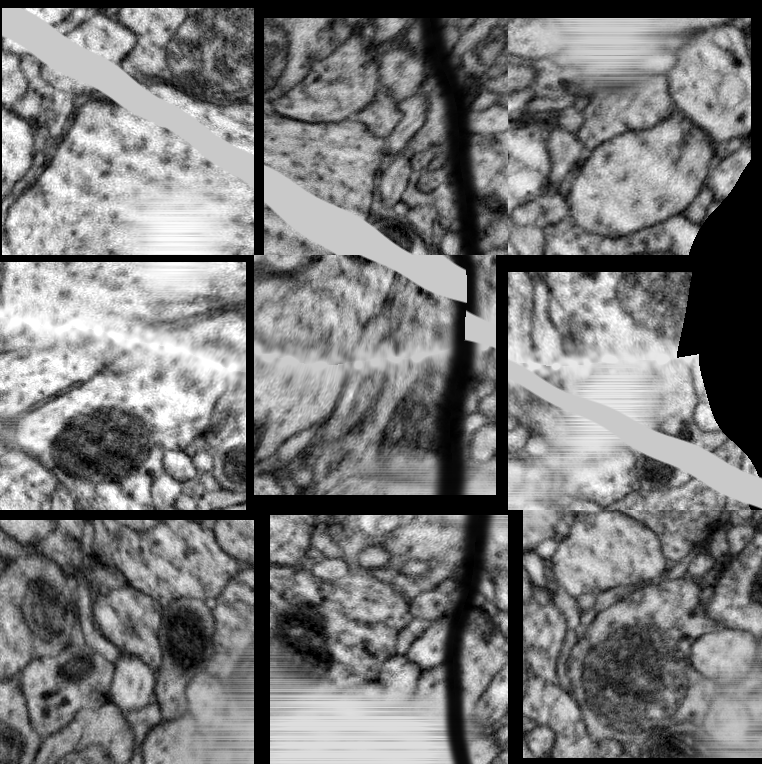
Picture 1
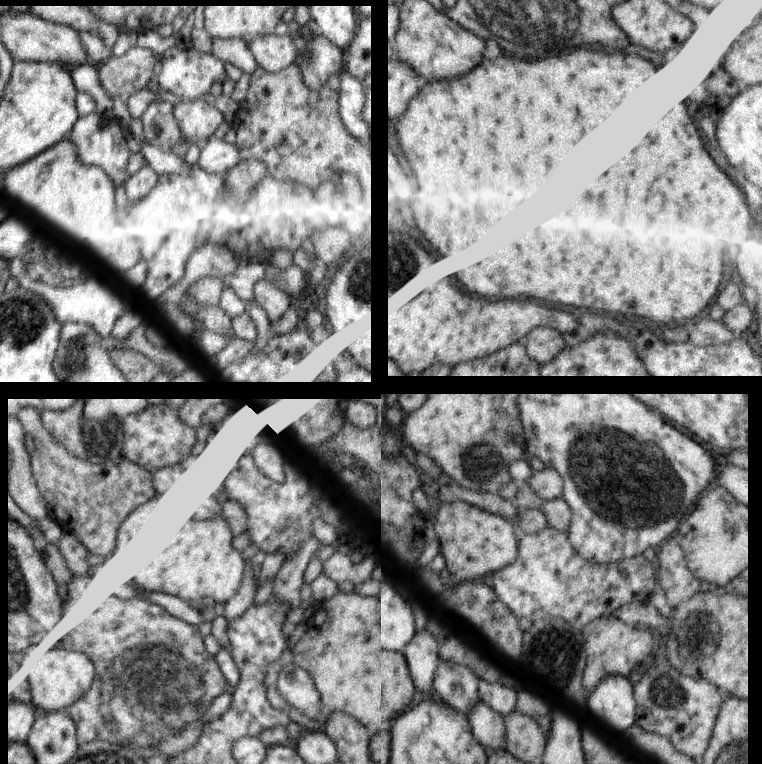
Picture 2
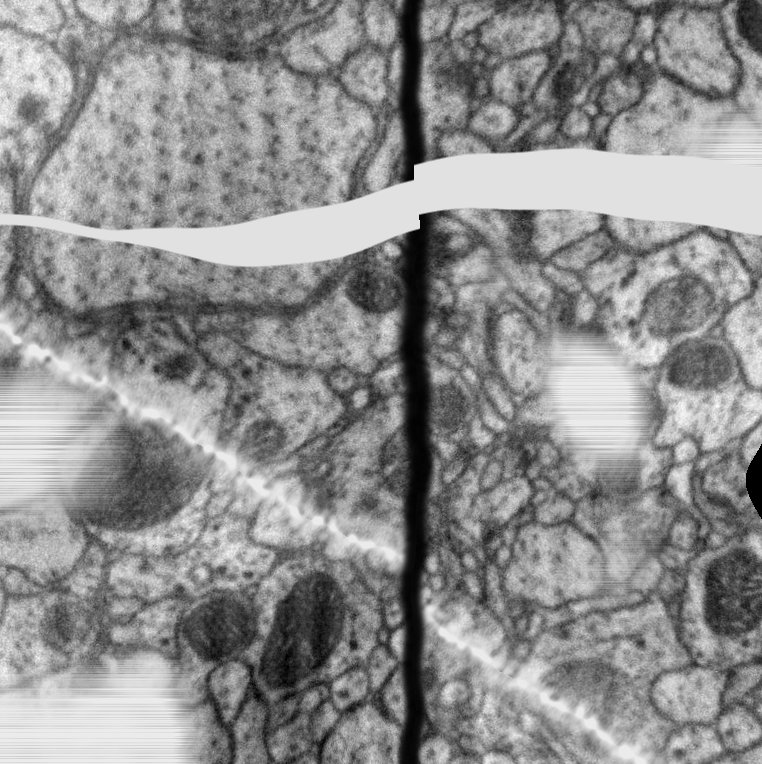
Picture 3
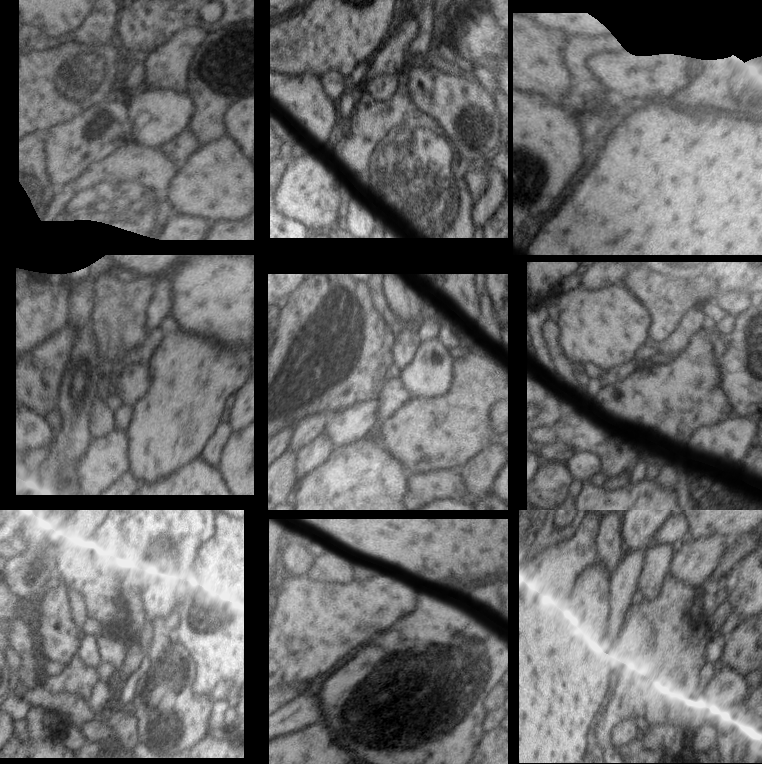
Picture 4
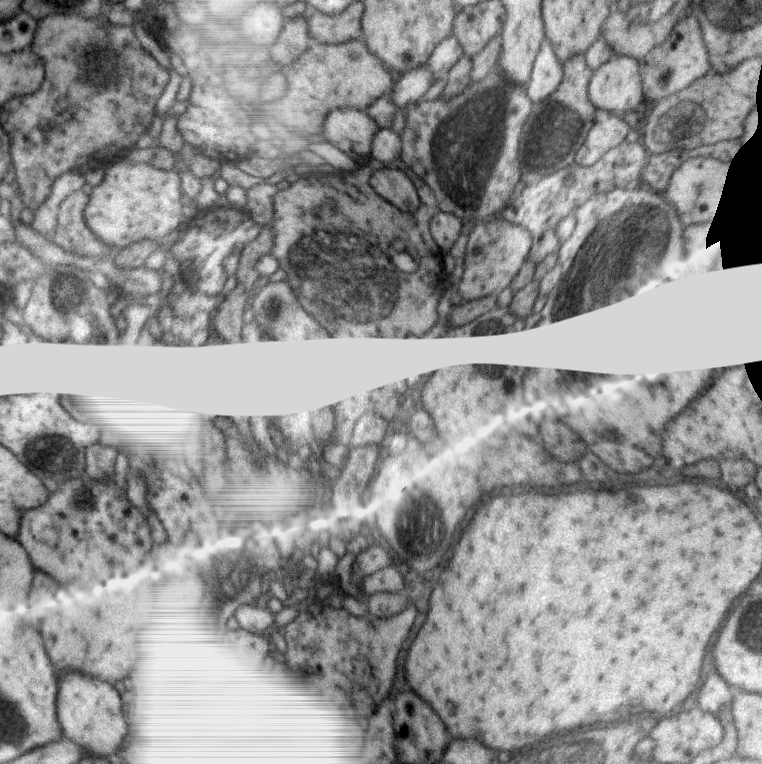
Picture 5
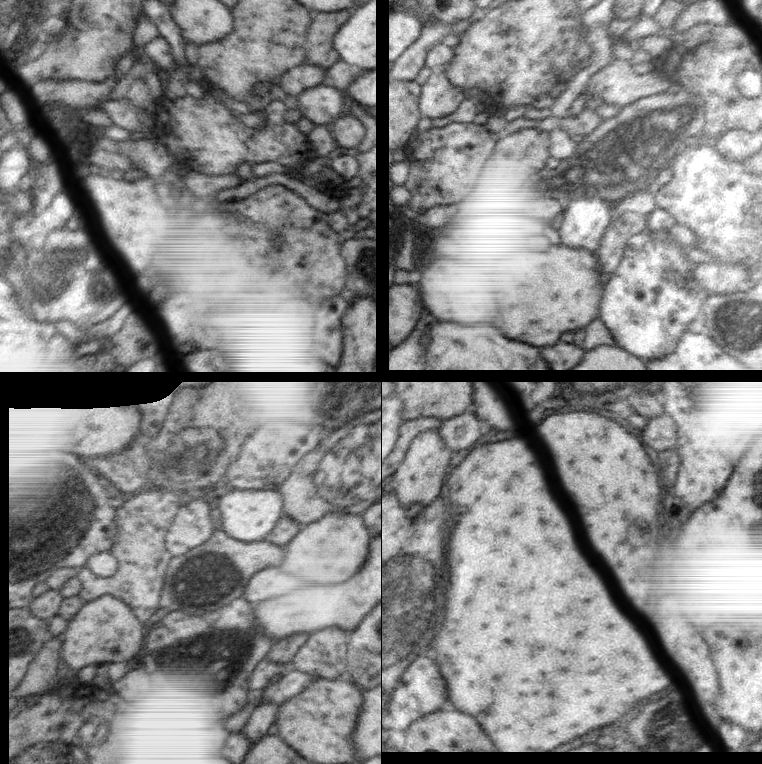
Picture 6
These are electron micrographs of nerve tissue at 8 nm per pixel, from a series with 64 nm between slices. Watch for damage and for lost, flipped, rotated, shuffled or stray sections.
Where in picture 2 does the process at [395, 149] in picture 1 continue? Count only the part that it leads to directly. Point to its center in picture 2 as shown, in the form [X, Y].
[351, 98]

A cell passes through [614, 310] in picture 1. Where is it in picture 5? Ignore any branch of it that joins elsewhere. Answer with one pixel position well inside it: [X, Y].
[89, 525]

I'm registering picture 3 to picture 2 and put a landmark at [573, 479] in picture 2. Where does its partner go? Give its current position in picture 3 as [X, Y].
[195, 474]

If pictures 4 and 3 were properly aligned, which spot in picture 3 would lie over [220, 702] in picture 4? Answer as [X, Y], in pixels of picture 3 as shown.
[686, 460]

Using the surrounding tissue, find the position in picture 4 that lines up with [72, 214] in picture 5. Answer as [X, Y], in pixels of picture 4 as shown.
[664, 318]

